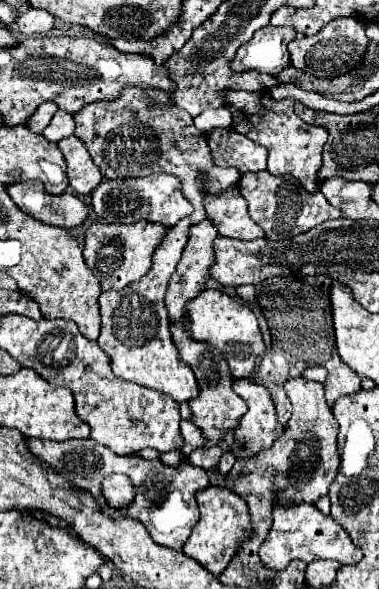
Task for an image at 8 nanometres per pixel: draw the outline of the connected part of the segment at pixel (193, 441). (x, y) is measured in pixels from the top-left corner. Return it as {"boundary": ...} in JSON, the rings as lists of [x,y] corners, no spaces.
{"boundary":[[[181,420],[181,434],[185,438],[185,444],[181,448],[183,454],[191,454],[193,450],[197,450],[205,444],[201,430],[197,430],[197,426],[193,426],[193,422],[189,422],[189,420]]]}

